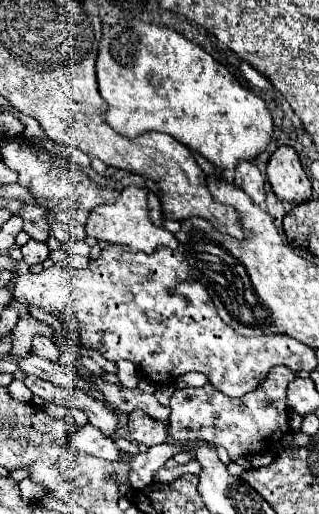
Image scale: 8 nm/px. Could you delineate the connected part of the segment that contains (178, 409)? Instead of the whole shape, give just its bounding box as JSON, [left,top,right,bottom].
[169,367,295,461]

